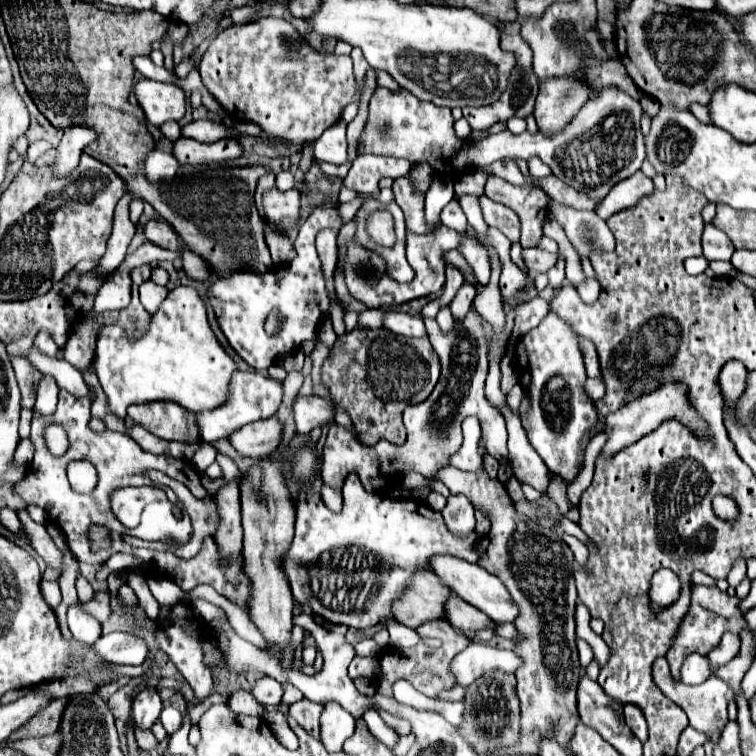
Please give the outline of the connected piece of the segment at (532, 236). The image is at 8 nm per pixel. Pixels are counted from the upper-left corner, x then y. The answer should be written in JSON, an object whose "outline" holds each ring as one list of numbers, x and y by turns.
{"outline":[[492,175,485,185,485,194,492,201,510,207,520,217,520,245,534,247,543,236,548,197,542,189,514,187,504,179]]}

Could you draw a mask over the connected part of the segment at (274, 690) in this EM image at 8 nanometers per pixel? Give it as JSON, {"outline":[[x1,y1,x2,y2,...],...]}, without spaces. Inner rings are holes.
{"outline":[[270,677,258,679,256,685,254,685,254,689,252,689,252,695,254,695,262,705,266,705,266,707,270,707,270,705,280,705,282,693,284,693,282,685,280,685,278,681,270,679]]}

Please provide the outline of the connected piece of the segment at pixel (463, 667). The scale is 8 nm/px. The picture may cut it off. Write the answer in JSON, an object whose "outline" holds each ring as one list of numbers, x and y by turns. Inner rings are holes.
{"outline":[[472,641,452,659,450,673,454,675,456,685,466,687,474,679,478,679,478,675,492,671,494,665,506,673,516,673,516,669,522,665,522,659,514,651,504,651,492,645]]}

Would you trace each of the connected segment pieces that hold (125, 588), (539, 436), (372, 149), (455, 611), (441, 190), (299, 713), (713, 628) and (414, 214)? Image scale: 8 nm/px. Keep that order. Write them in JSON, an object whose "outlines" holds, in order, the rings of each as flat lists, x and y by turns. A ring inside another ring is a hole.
{"outlines":[[[122,583,122,587,118,589,118,597,122,599,122,603,128,607,128,605,138,605,138,599,134,595,134,591,130,589,128,583]],[[550,311,542,323,518,343,518,365,522,365,520,383,526,387,532,405,532,413,522,415,528,439,546,467,572,483,580,469,578,455,582,435,598,423,596,407,584,393,586,369,578,335,564,319]],[[378,87,370,99,370,115,362,131,362,145,358,153,386,155,396,159,402,157,408,159,412,165,428,163,435,175,453,181,458,175,464,174,465,169,490,165,506,157,530,159,536,155,552,169,558,179,570,183,572,187,578,187,578,191,586,191,586,195,600,201,616,183,634,175,646,159,640,119,642,107,636,99,616,87,604,87,582,107,582,111,564,131,550,139,546,139,542,133,530,135,528,131,524,131,522,135,502,131,482,139,462,139,454,133,454,119,448,115,446,107,416,99,416,95,410,95,408,91,392,93]],[[452,595,448,599,446,613,448,613,448,623,456,629,462,629,464,633,476,633,482,629,496,629,496,623,488,615,484,615,476,607,470,607,470,603,460,599,458,595]],[[436,177,430,185,430,191,426,193,426,221,428,221,428,225,440,223,440,211,452,199,454,199,452,181,450,179,442,181,440,177]],[[302,699,294,705,290,705,290,715,298,721,298,725,302,729,306,729,312,737,318,739,320,735,320,713,322,713,322,705,320,703,314,703,310,699]],[[694,585,690,611,686,613,686,617,678,629,678,637,672,645,672,651,666,653,666,659,668,659,670,669,672,669,672,677,676,681,680,681,680,669,682,669,682,663,688,655,692,655,692,653,708,655,720,643,720,637,724,631,740,633,742,629,746,629,746,619,744,619,744,613,740,611,740,599,738,597,730,597,728,593,720,591,718,587]],[[400,177,392,185,394,191,394,201,400,205,406,217,406,229,410,233,426,233,426,221,424,221,424,197,416,195,412,191,412,183,408,177]]]}

